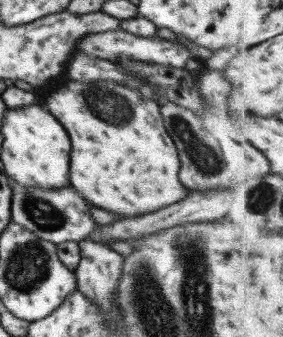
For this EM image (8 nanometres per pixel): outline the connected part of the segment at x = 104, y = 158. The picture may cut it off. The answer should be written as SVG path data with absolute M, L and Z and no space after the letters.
M70 80L68 84L55 89L46 98L46 106L48 112L52 112L52 116L56 116L70 134L72 140L70 184L80 192L80 196L88 204L124 218L132 218L156 212L188 196L188 190L182 184L178 184L180 158L168 132L164 130L158 102L114 80L82 82L82 84L78 80Z

